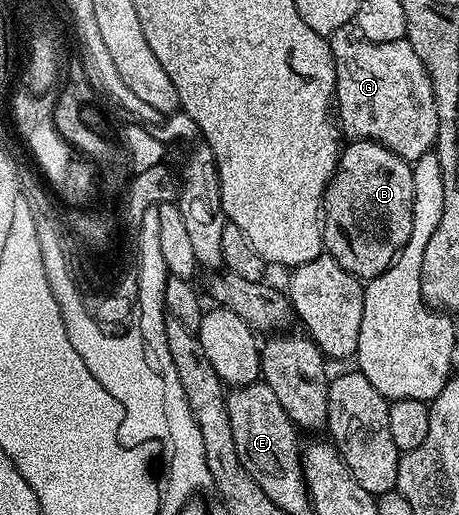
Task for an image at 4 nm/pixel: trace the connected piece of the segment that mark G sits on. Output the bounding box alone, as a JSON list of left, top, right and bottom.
[327,23,438,162]

